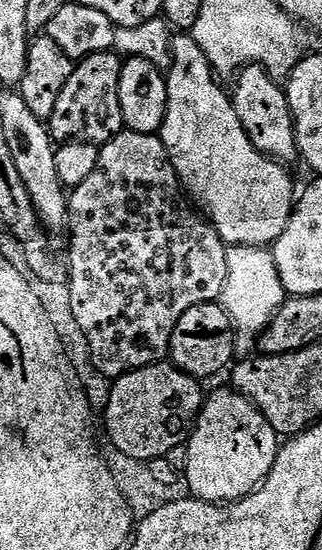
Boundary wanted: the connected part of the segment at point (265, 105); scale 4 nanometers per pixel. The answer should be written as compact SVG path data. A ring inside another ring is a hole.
M248 65L235 78L236 90L231 90L232 106L254 147L274 161L289 163L297 160L296 128L288 106L288 95L272 82L273 74L260 65Z

